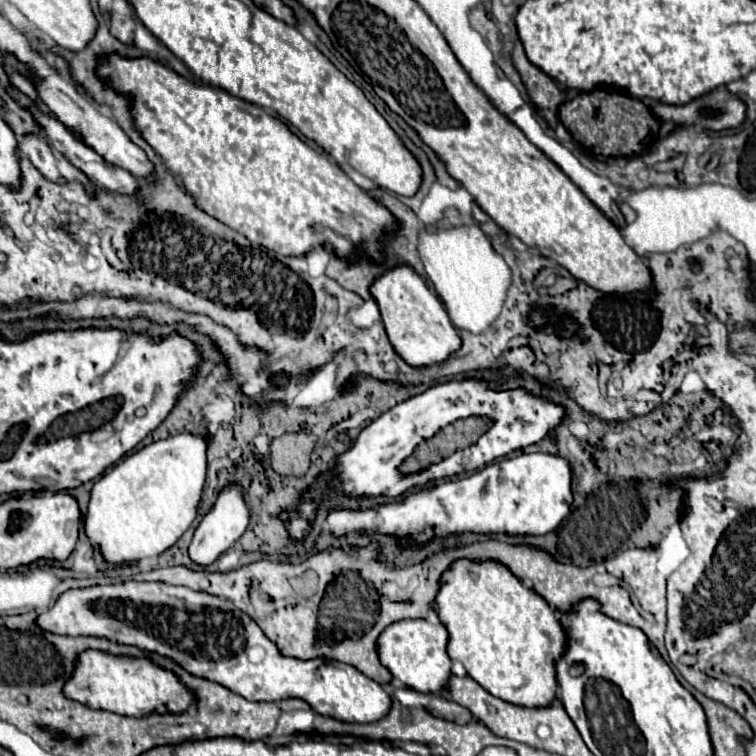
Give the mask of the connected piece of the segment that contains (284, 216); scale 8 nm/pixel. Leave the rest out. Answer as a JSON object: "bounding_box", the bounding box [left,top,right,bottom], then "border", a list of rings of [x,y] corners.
{"bounding_box":[96,52,394,260],"border":[[[118,52],[102,56],[96,66],[96,76],[108,88],[128,98],[136,130],[164,160],[168,172],[180,178],[184,192],[196,200],[196,206],[244,234],[252,244],[284,256],[302,256],[310,248],[326,242],[332,244],[338,254],[350,254],[356,244],[362,244],[368,256],[382,260],[378,252],[378,234],[394,228],[390,212],[358,188],[338,164],[332,164],[324,154],[304,144],[278,118],[268,116],[262,108],[232,96],[224,88],[214,88],[188,76],[184,78],[146,56],[124,58]]]}

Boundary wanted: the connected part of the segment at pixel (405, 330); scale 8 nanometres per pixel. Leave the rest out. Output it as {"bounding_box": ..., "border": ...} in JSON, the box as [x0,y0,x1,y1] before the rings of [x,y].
{"bounding_box":[370,264,458,366],"border":[[[396,264],[394,268],[380,274],[370,286],[370,294],[380,308],[382,322],[394,350],[410,366],[430,366],[436,362],[444,362],[454,350],[458,350],[458,330],[452,326],[440,298],[408,264]]]}

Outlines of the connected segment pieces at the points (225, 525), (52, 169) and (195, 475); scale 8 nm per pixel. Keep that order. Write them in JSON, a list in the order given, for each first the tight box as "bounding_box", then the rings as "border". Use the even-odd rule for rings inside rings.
[{"bounding_box":[188,482,250,566],"border":[[[230,482],[220,490],[212,510],[200,520],[200,524],[198,524],[196,532],[194,532],[194,540],[192,540],[192,544],[188,548],[190,558],[196,564],[202,564],[202,566],[212,564],[222,552],[226,552],[246,532],[248,524],[250,524],[250,508],[248,508],[248,504],[244,500],[242,484],[240,482]]]},{"bounding_box":[18,134,66,182],"border":[[[22,134],[18,136],[18,150],[28,156],[28,160],[52,182],[66,182],[64,176],[60,176],[56,168],[56,158],[50,146],[46,144],[44,138],[36,134]]]},{"bounding_box":[84,432,210,562],"border":[[[182,432],[144,446],[96,480],[84,528],[108,562],[154,558],[188,530],[204,486],[208,446],[210,436]]]}]

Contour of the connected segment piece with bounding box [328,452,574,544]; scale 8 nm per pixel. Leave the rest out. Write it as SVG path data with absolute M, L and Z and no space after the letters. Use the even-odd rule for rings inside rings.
M520 454L514 458L502 458L498 462L488 464L486 468L458 478L436 484L434 488L422 488L404 496L398 502L386 502L376 508L354 510L354 508L330 508L328 524L334 536L344 536L346 532L358 532L360 528L366 532L382 532L400 538L402 542L412 536L414 544L428 542L434 536L450 536L454 532L480 532L480 534L548 534L556 530L564 518L570 514L570 506L574 502L572 494L572 464L556 454Z

